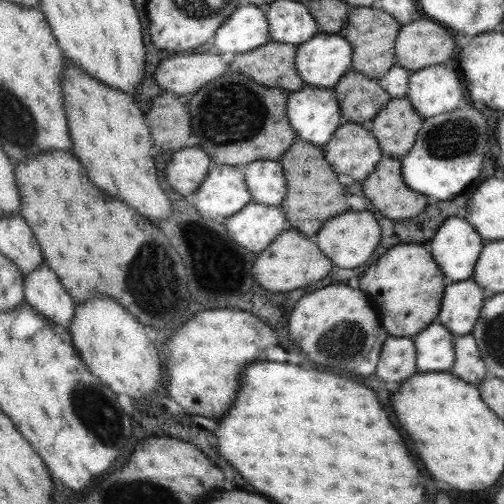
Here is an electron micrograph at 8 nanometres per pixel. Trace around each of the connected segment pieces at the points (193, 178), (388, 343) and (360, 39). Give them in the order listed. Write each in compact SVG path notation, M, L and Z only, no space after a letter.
M181 147L171 153L165 164L165 182L184 197L193 195L199 183L205 178L210 158L199 148Z
M388 336L382 344L375 376L383 382L401 382L415 374L415 347L412 339Z
M348 5L346 24L340 34L351 45L350 70L379 80L395 64L394 40L400 28L398 22L377 5L371 7Z

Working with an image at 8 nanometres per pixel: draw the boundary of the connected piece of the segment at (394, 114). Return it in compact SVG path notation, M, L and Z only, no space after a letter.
M406 97L389 99L367 125L380 152L392 159L404 157L415 142L422 118Z

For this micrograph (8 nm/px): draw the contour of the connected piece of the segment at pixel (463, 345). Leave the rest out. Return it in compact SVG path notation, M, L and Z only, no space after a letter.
M470 334L453 336L454 359L449 373L470 385L478 385L489 374L474 338Z

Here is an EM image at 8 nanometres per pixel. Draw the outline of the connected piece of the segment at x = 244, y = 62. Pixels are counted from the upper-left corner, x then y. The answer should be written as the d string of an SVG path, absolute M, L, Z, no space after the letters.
M269 40L253 50L233 56L228 71L243 74L267 88L297 92L305 84L294 65L296 46Z

